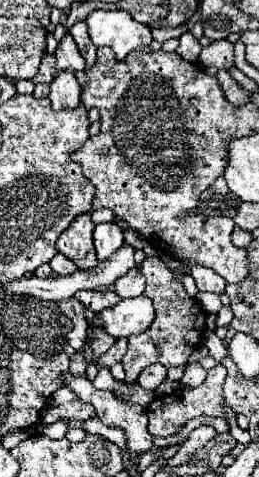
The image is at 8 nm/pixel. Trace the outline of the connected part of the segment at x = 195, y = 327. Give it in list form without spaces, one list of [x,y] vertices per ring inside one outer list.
[[[158,256],[146,258],[138,268],[142,268],[142,272],[146,276],[144,296],[148,296],[154,302],[156,318],[146,332],[128,338],[128,352],[122,358],[122,364],[126,370],[126,380],[124,380],[126,384],[134,384],[138,374],[146,366],[156,364],[156,362],[164,364],[166,368],[184,366],[188,362],[188,356],[202,342],[204,332],[206,332],[204,310],[198,306],[198,302],[194,298],[190,298],[186,294],[180,280],[174,276],[174,272]]]

